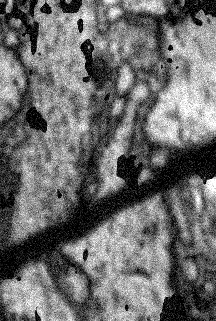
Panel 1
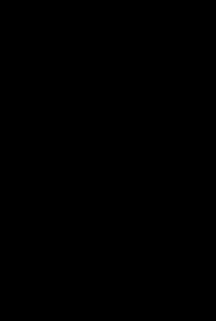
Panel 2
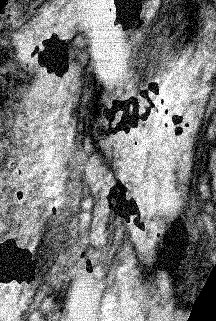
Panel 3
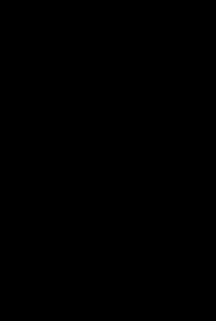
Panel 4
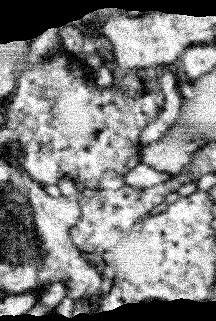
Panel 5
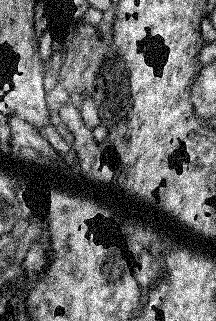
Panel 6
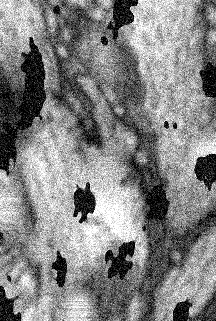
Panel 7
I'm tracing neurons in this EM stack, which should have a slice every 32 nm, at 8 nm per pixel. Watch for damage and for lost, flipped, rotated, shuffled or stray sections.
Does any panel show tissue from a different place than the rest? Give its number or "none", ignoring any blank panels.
5

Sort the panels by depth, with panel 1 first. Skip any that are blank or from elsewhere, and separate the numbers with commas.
1, 6, 7, 3

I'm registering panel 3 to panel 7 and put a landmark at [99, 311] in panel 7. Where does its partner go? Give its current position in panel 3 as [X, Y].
[175, 20]

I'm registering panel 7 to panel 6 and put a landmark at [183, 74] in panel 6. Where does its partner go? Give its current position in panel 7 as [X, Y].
[192, 51]

